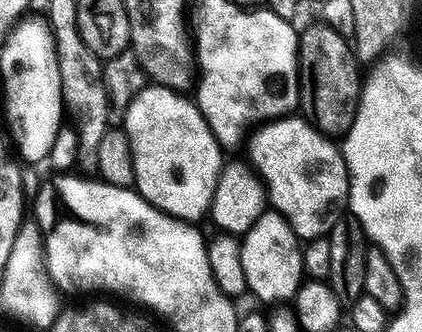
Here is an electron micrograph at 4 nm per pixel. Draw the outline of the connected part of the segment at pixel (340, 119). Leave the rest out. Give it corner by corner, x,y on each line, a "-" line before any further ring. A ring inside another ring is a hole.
315,22
298,36
296,59
300,69
299,111
303,119
323,136
343,138
348,135
356,117
362,91
361,61
356,59
353,45
329,24

